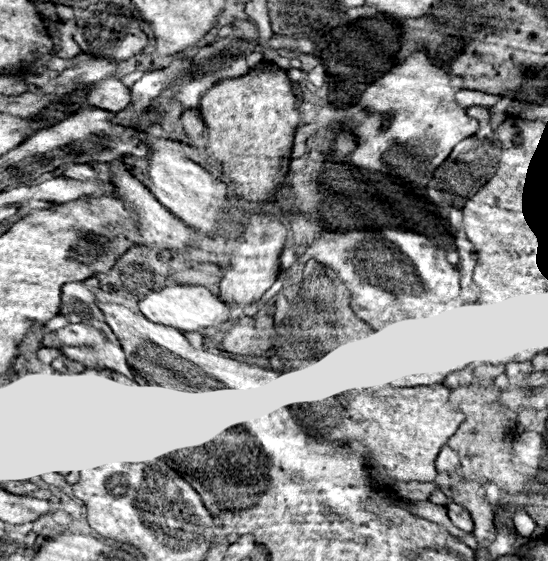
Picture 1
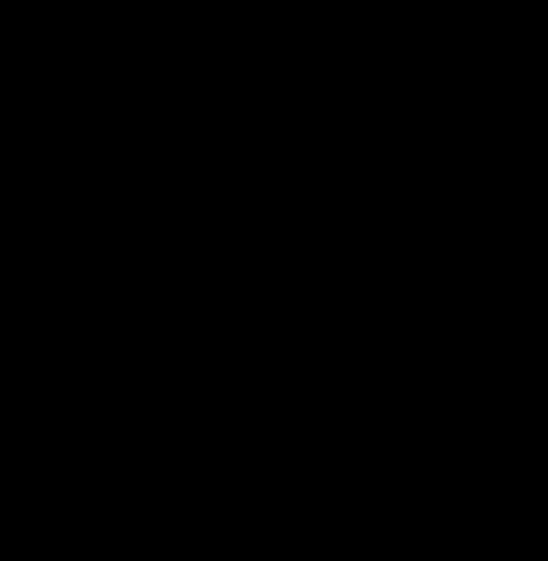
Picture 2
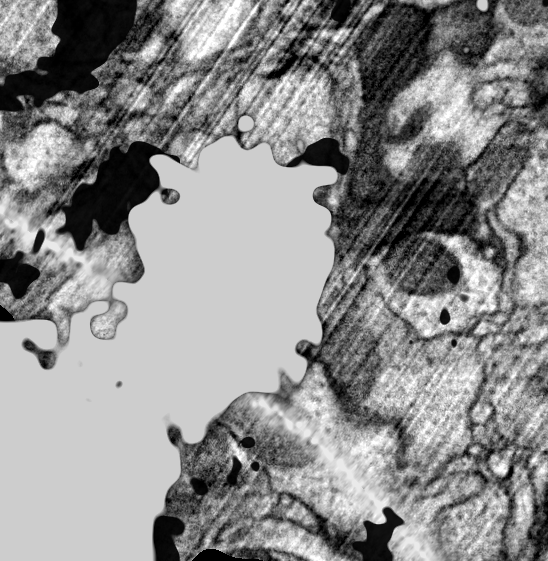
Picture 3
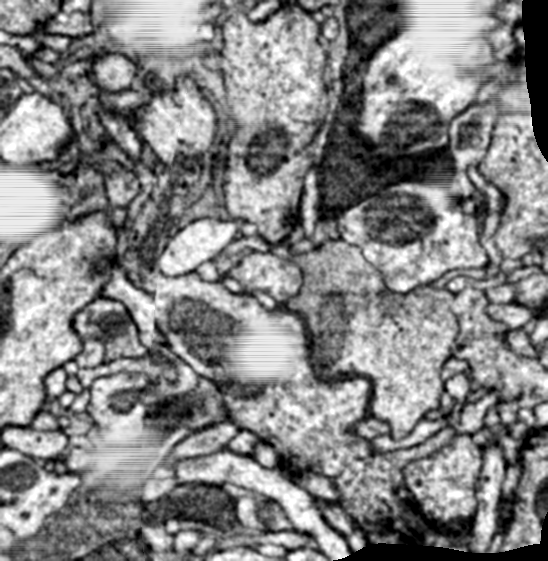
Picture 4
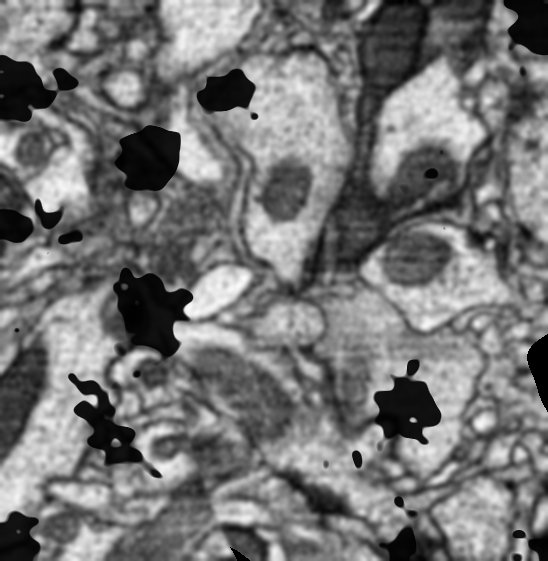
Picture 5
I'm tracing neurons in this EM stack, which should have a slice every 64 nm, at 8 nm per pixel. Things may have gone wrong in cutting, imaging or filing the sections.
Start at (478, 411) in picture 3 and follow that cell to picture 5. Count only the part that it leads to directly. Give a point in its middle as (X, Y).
(479, 404)

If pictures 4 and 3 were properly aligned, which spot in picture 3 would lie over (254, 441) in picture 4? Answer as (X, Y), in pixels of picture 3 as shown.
(297, 507)

